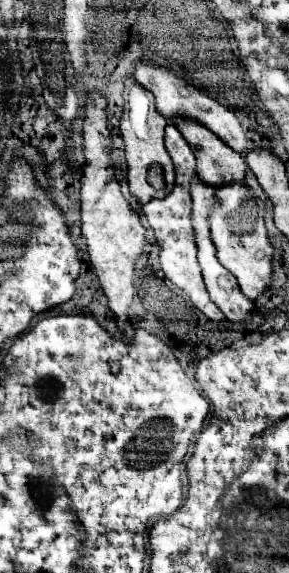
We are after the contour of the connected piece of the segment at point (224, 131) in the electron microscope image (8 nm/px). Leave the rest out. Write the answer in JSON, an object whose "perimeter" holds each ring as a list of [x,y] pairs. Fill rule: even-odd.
{"perimeter":[[[138,60],[136,62],[136,72],[134,78],[138,80],[138,84],[142,84],[146,90],[150,90],[156,98],[156,108],[158,112],[162,112],[166,118],[174,118],[174,116],[190,116],[194,120],[200,120],[200,124],[204,124],[206,128],[210,128],[226,146],[234,148],[234,152],[244,154],[246,152],[246,136],[244,130],[238,122],[238,118],[234,116],[232,110],[224,108],[222,104],[218,104],[216,100],[212,100],[210,96],[202,94],[198,88],[194,88],[192,84],[188,84],[184,78],[172,74],[168,68],[162,66],[154,66],[148,62]]]}

